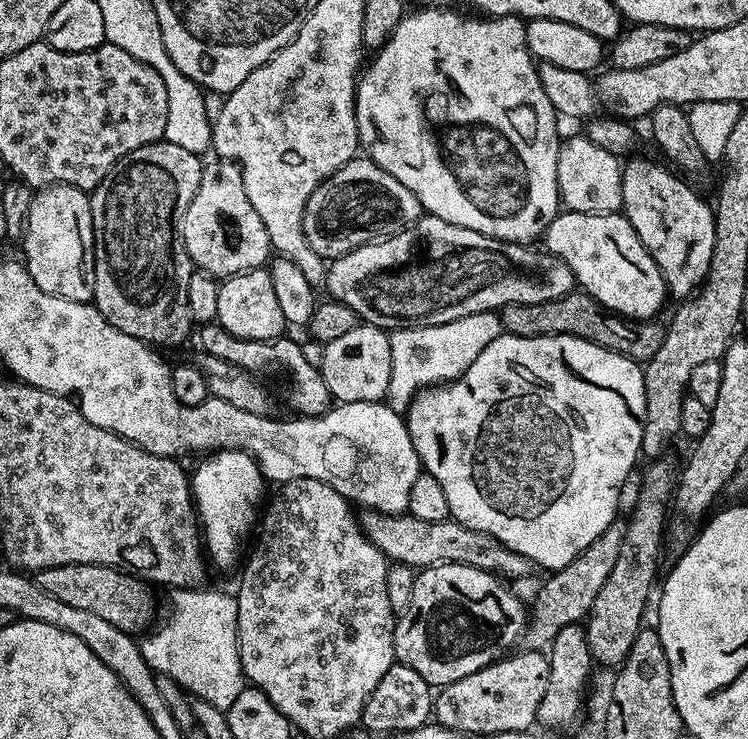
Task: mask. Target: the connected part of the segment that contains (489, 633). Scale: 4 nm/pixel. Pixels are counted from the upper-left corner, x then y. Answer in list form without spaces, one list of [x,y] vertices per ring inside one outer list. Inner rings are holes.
[[[439,564],[433,568],[419,569],[410,606],[399,613],[394,630],[397,661],[410,666],[410,670],[418,670],[418,674],[422,674],[428,684],[443,686],[454,683],[458,678],[466,678],[466,674],[474,674],[501,659],[505,653],[519,645],[524,629],[530,623],[530,612],[526,604],[507,586],[509,587],[495,572],[478,570],[474,566]]]

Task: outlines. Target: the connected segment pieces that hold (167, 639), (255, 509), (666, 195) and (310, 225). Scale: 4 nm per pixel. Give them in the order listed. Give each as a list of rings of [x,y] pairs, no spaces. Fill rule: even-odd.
[[[200,588],[173,591],[172,609],[164,625],[157,632],[149,631],[139,645],[142,658],[146,658],[153,672],[170,677],[195,699],[226,710],[234,706],[234,698],[246,687],[236,637],[236,597],[204,591]]]
[[[217,450],[201,460],[204,461],[197,466],[196,473],[191,473],[190,483],[198,524],[202,529],[202,544],[211,567],[213,564],[216,568],[232,568],[240,556],[240,547],[252,523],[254,528],[261,515],[266,481],[256,459],[244,452]]]
[[[629,159],[622,168],[624,174],[622,215],[628,219],[630,226],[634,226],[638,238],[642,238],[642,246],[646,246],[654,262],[658,262],[658,270],[662,270],[662,278],[666,282],[669,293],[673,297],[680,296],[676,298],[687,298],[704,283],[710,270],[710,254],[714,254],[714,226],[716,225],[713,205],[709,201],[707,204],[686,181],[679,180],[684,178],[677,175],[675,171],[669,170],[663,163],[660,165],[652,160],[631,160]]]
[[[353,158],[310,194],[304,211],[306,242],[319,256],[335,258],[358,246],[411,228],[422,215],[418,198],[398,178],[367,158]],[[361,159],[361,160],[360,160]]]

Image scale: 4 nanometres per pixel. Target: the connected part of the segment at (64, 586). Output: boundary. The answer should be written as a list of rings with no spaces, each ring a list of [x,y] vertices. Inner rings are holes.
[[[104,564],[50,566],[35,573],[34,579],[42,590],[46,590],[46,594],[54,594],[54,598],[77,610],[99,614],[105,622],[110,622],[110,626],[118,626],[118,630],[123,632],[143,633],[156,616],[156,596],[152,593],[155,591],[139,575],[129,574],[120,568],[107,568]]]

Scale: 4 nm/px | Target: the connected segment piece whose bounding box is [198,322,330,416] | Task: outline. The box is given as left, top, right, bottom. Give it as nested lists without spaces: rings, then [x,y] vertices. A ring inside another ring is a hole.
[[[213,322],[211,324],[201,324],[199,325],[198,332],[200,331],[200,349],[201,353],[213,356],[214,358],[223,358],[225,362],[234,362],[234,366],[242,366],[242,370],[246,370],[247,372],[252,373],[253,376],[257,378],[269,378],[268,376],[273,376],[276,379],[276,388],[275,391],[278,393],[280,391],[280,396],[285,400],[286,403],[289,404],[292,408],[297,408],[297,413],[306,415],[306,416],[318,416],[321,412],[325,411],[329,407],[330,397],[328,395],[328,391],[326,390],[326,382],[322,378],[322,374],[320,373],[319,368],[315,368],[314,366],[310,366],[309,362],[306,362],[305,355],[299,343],[294,342],[292,340],[288,340],[289,338],[281,338],[278,340],[247,340],[246,338],[238,338],[234,334],[230,334],[230,330],[226,330],[219,322]]]

